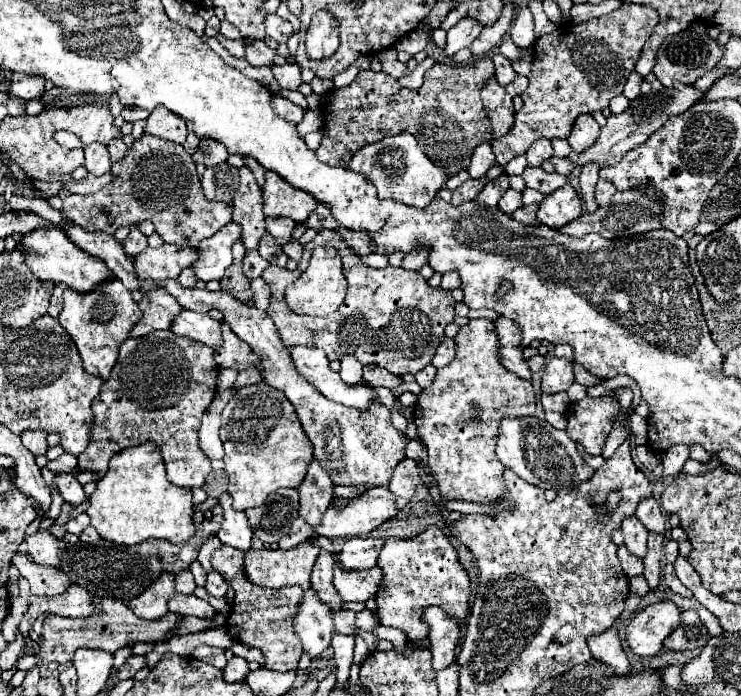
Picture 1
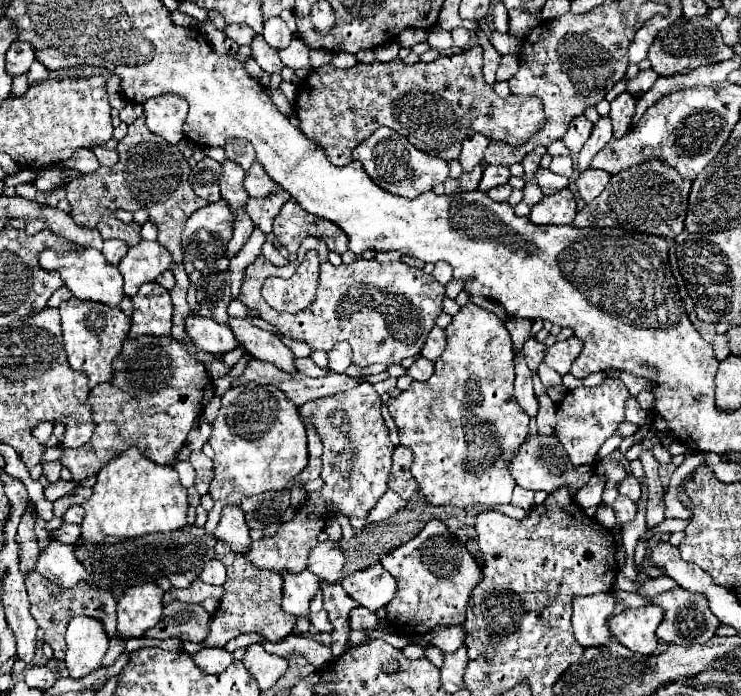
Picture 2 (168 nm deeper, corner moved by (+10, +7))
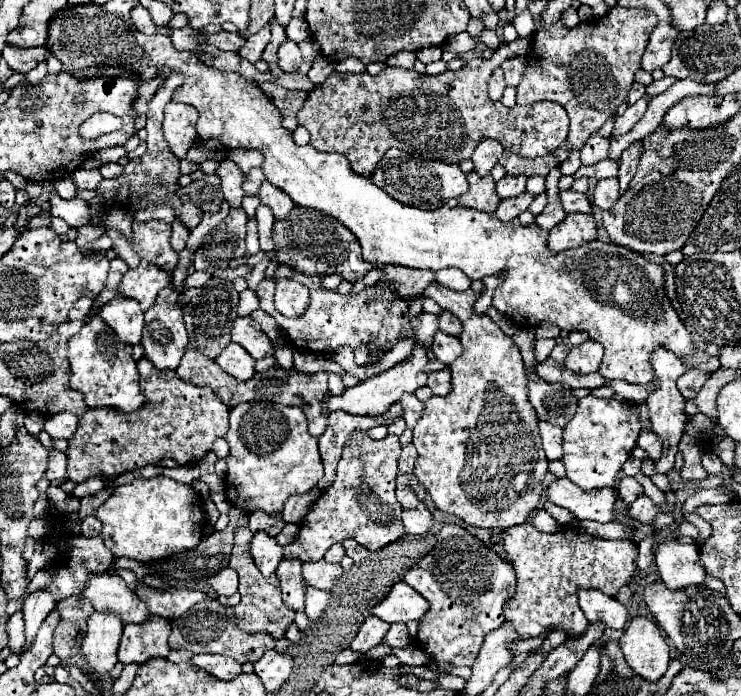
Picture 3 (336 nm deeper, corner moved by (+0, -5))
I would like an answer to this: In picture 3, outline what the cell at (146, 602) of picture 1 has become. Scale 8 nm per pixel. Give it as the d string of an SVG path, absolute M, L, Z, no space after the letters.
M151 616L147 624L127 624L119 644L117 658L121 664L145 664L151 658L167 658L171 624L161 616Z

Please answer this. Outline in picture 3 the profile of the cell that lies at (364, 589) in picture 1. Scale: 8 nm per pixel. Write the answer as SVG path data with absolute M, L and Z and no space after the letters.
M403 580L391 588L387 598L373 608L373 614L389 624L421 620L429 610L429 602Z

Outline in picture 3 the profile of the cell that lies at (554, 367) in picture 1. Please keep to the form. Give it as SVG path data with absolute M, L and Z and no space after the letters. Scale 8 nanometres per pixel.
M587 340L581 346L571 348L569 356L565 358L565 364L577 374L589 374L599 370L601 358L603 358L603 346L595 340Z

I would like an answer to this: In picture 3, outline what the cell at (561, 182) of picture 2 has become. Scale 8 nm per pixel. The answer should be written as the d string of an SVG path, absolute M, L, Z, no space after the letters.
M565 190L561 192L561 204L563 208L571 214L571 212L583 212L583 214L591 214L591 204L589 204L589 198L585 194L579 194L579 192L573 192L573 190Z

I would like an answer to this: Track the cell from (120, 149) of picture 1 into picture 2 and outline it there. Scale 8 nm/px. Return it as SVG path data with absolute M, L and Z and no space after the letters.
M95 146L93 152L95 152L95 156L97 156L101 166L113 166L117 162L117 152L115 150L107 150L103 146Z

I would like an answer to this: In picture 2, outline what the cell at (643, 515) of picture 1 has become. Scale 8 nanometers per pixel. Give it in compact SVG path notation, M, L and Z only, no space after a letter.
M629 474L629 476L627 476L623 482L621 482L619 492L621 492L623 496L631 498L633 502L637 502L637 500L639 500L639 496L641 496L641 490L639 490L639 482L637 482L637 478Z

